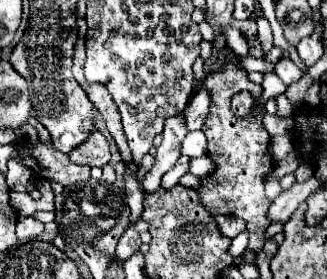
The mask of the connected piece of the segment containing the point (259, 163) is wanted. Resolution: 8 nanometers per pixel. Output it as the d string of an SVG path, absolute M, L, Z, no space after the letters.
M228 48L228 56L222 70L212 74L212 78L208 78L206 88L212 90L214 104L212 104L212 114L204 120L202 130L208 136L208 156L216 164L216 170L212 172L212 176L202 178L204 186L198 190L198 194L200 194L200 200L210 200L212 196L214 216L232 214L246 220L248 232L250 232L248 250L258 252L260 246L264 244L264 232L270 224L266 218L270 200L264 194L264 178L272 168L272 158L268 152L270 134L262 128L260 116L236 118L230 110L230 98L240 90L248 90L258 100L258 96L262 94L262 86L248 80L248 72L240 68L238 54L232 48Z

